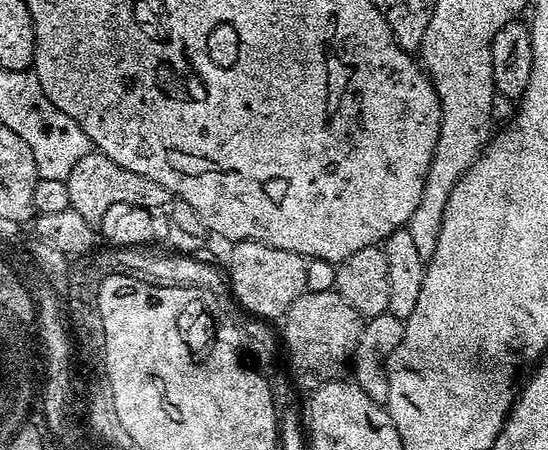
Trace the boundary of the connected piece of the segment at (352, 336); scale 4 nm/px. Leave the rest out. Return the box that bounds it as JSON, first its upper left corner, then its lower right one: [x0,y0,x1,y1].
[281,292,364,386]

